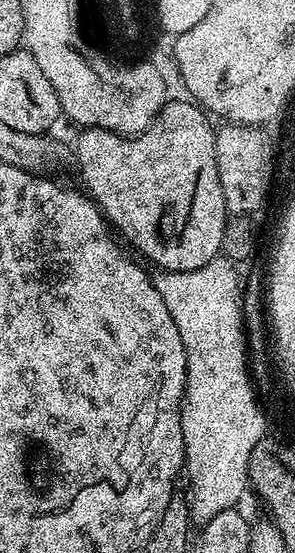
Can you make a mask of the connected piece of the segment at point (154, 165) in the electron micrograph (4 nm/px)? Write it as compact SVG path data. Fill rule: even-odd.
M188 97L183 98L169 98L165 102L163 109L158 113L158 117L154 117L154 121L140 135L129 137L127 135L119 135L113 131L107 131L101 127L85 127L79 132L81 135L76 139L76 151L74 147L74 163L76 159L76 167L80 170L80 179L84 182L82 184L83 190L95 201L109 224L121 236L124 234L150 262L157 263L155 266L161 271L198 269L202 265L206 265L211 259L217 258L221 254L222 237L230 218L227 201L224 200L222 182L219 180L218 165L215 163L217 128L215 126L212 127L211 121L213 122L213 120L210 118L209 112L205 111L199 103Z

